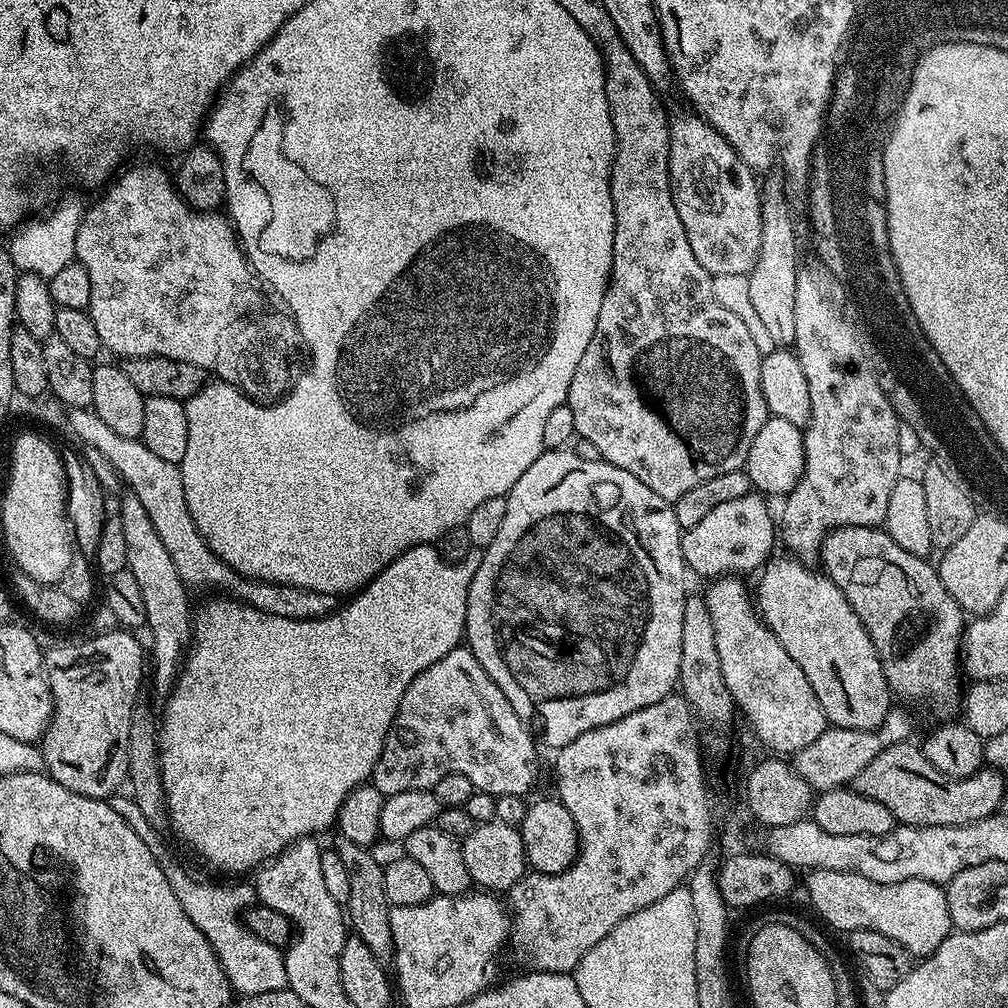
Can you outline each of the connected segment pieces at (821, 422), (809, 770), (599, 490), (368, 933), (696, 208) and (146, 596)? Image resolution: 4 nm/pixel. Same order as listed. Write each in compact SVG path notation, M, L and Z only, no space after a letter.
M797 271L796 289L794 290L794 307L796 307L796 321L794 321L794 336L796 343L794 351L798 362L802 366L802 372L806 374L806 382L810 386L810 418L804 433L804 469L802 470L802 478L798 478L798 482L794 486L794 490L783 497L782 504L784 509L778 512L778 536L785 544L787 551L791 553L797 560L805 562L815 561L820 555L820 548L824 544L824 539L828 537L829 532L836 528L845 528L846 526L866 526L867 528L875 528L883 525L886 518L886 506L890 503L890 493L894 491L894 482L898 482L902 475L900 463L902 457L898 450L898 426L900 417L897 416L895 410L890 406L888 395L884 393L882 386L877 380L873 365L868 365L868 360L864 357L864 348L860 345L860 340L856 337L856 332L849 319L845 317L841 310L835 307L829 307L824 304L823 299L819 297L819 288L825 283L821 277L816 277L812 272Z
M893 706L889 708L884 721L874 730L846 730L829 726L824 729L814 742L800 752L795 753L794 766L806 782L810 782L813 793L819 794L829 792L835 788L842 788L851 785L862 769L868 765L873 758L878 758L882 750L886 750L895 744L905 743L912 732L912 716L904 708Z
M545 450L541 452L539 458L528 467L526 474L522 474L522 478L518 478L518 482L514 482L514 486L507 494L506 518L502 521L502 526L498 529L498 535L494 538L494 542L490 542L490 546L483 549L481 556L484 557L481 558L480 565L478 563L475 565L472 581L470 582L470 590L468 591L468 609L466 610L466 622L464 623L466 644L467 647L471 648L474 658L478 658L480 672L483 675L488 675L496 683L497 690L504 695L505 702L509 704L507 707L514 714L518 714L518 718L526 725L533 737L541 745L549 744L552 750L565 748L567 744L574 742L574 738L582 738L582 734L586 734L590 730L601 728L602 726L610 726L610 722L618 722L618 718L626 718L646 706L654 706L654 702L662 702L662 698L673 695L679 678L679 663L682 653L683 606L686 597L686 590L684 590L686 565L684 563L684 555L682 554L682 542L680 541L682 523L680 524L675 510L672 509L675 507L669 501L663 500L658 494L654 494L654 490L650 490L650 486L638 482L638 478L634 474L630 474L613 464L608 464L599 458L587 460L586 457L579 456L576 452L568 451L572 450Z
M337 835L334 850L346 865L346 874L350 877L350 898L346 905L346 920L351 931L362 942L366 942L374 958L385 966L393 963L396 951L394 950L394 934L390 930L390 914L393 905L386 898L386 882L384 881L384 864L376 861L371 847L350 842L350 838Z
M683 110L671 117L668 122L670 130L670 182L674 206L678 210L678 218L682 218L682 226L686 226L686 238L690 238L690 250L694 250L694 258L702 262L702 266L714 278L744 278L752 271L758 258L758 246L762 242L762 220L760 218L760 201L762 188L756 185L757 173L748 167L746 162L730 146L714 126L704 121L703 116Z
M131 494L121 495L118 501L118 514L122 518L122 531L126 537L127 571L134 574L142 590L142 602L146 602L146 628L152 631L150 684L152 680L161 694L167 694L176 685L176 677L180 675L192 642L194 608L188 605L190 592L178 574L178 566L174 566L174 558L170 558L170 550L166 550L162 538L158 538L158 530L154 530L154 522L150 522L150 514L146 514L142 502Z

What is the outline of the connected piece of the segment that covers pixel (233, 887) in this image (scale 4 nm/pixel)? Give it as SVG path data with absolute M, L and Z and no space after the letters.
M116 794L111 797L110 803L118 814L122 814L125 822L146 842L146 846L154 854L154 858L162 866L174 894L178 894L178 902L182 902L182 910L190 914L190 922L206 934L222 970L228 976L233 989L240 994L259 994L274 992L283 989L288 983L286 966L284 965L285 953L256 935L242 917L248 909L257 903L256 889L251 883L228 882L232 884L207 884L204 880L192 880L188 872L180 869L180 864L168 853L166 845L160 841L161 833L146 818L142 818L142 810L132 801L131 795Z

